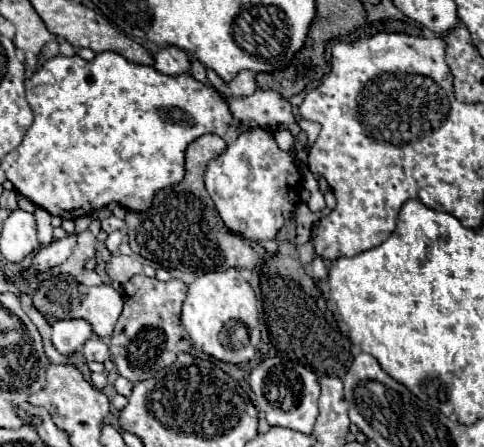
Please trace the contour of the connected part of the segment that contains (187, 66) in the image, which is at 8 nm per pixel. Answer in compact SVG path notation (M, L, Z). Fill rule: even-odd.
M163 47L155 55L155 69L165 75L183 75L191 71L191 61L185 55L185 51L177 47Z

